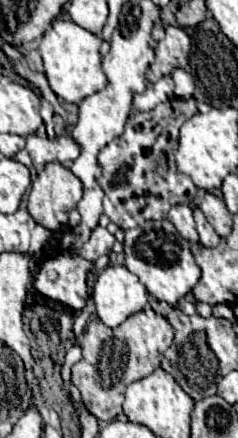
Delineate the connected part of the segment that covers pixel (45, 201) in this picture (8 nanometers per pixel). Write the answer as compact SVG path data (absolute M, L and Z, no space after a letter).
M48 163L42 173L38 173L36 183L32 183L32 191L28 195L28 211L34 221L50 231L62 231L68 225L68 213L78 205L82 199L82 183L78 177L60 163Z

